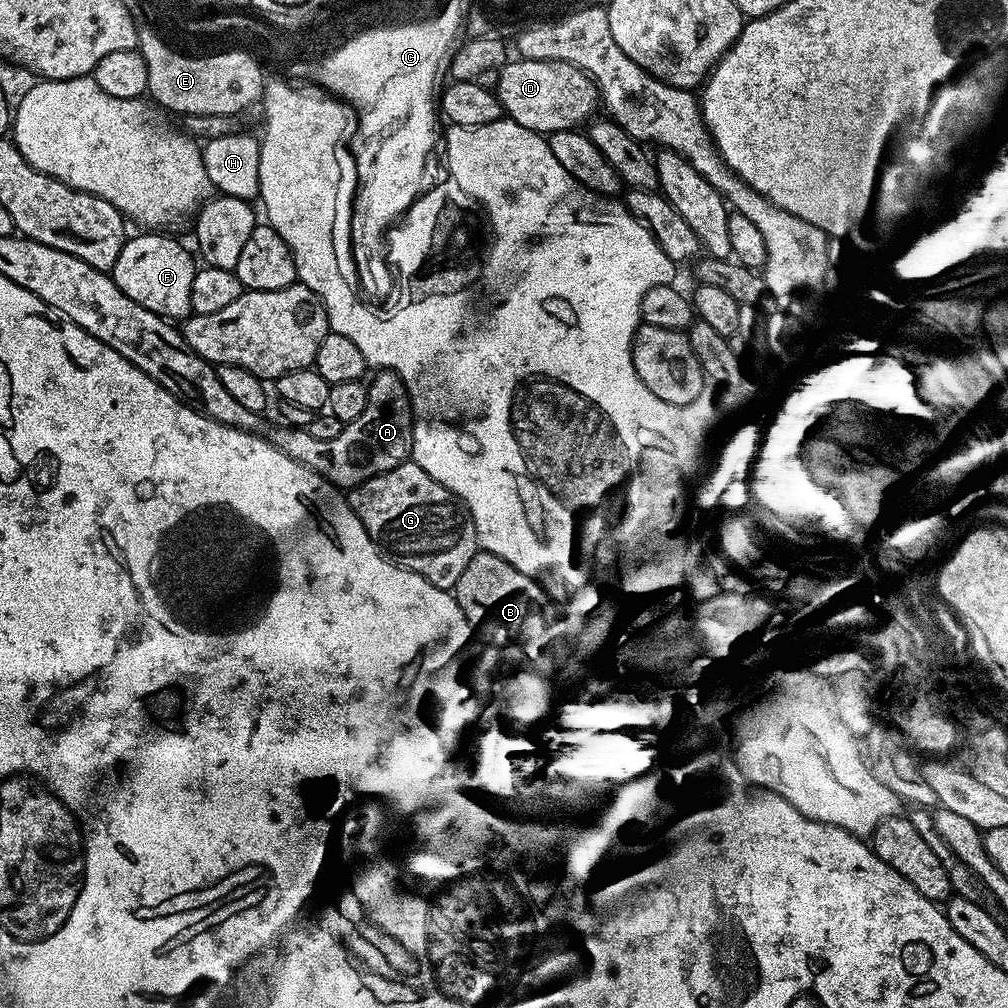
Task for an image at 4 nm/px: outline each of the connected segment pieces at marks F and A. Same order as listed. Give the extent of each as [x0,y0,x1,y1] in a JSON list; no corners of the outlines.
[[110,230,198,322],[270,370,412,490]]

